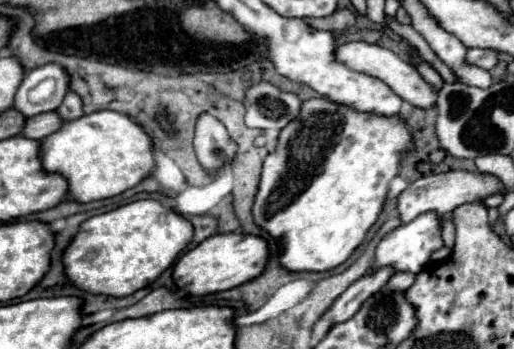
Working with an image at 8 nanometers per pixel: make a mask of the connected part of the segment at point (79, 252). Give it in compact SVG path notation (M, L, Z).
M139 199L123 207L117 207L109 213L87 219L81 225L77 237L65 249L63 263L71 283L77 285L79 289L89 293L103 293L111 297L125 297L135 293L137 289L151 285L167 267L175 263L179 253L191 243L191 239L193 239L191 221L187 221L183 215L175 213L173 209L167 211L157 199Z

